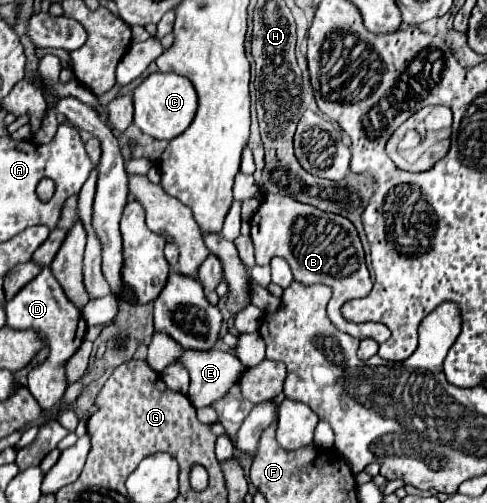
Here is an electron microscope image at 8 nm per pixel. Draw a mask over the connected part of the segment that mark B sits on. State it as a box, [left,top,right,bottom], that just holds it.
[250,192,390,344]

